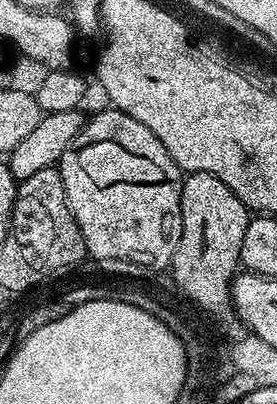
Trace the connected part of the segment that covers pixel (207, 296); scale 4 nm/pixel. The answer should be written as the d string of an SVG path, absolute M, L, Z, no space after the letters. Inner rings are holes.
M208 172L184 175L181 190L181 223L187 224L177 257L171 259L170 272L179 274L179 283L195 299L208 307L226 303L227 289L240 267L241 242L249 219L249 209L217 178Z

